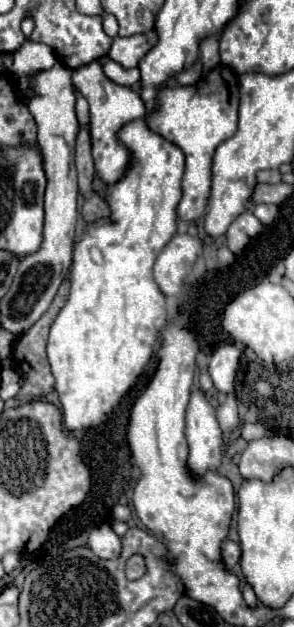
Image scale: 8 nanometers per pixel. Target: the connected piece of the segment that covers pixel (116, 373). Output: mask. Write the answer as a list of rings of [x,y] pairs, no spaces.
[[[144,118],[126,122],[118,130],[118,140],[130,150],[130,166],[118,182],[106,184],[104,188],[110,220],[96,220],[84,226],[80,240],[74,244],[74,260],[68,276],[70,294],[56,316],[48,338],[48,360],[56,378],[64,424],[70,432],[98,426],[110,416],[114,406],[118,406],[122,396],[142,374],[152,356],[158,334],[166,326],[166,296],[154,282],[152,266],[168,240],[176,234],[176,208],[182,198],[184,152],[160,134],[154,134]]]

